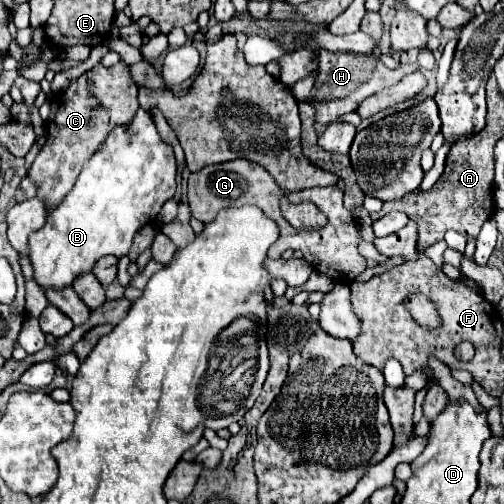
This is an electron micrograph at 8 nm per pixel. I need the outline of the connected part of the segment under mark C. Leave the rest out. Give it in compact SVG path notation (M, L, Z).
M118 62L110 68L96 64L92 70L72 80L64 92L52 96L48 140L28 172L28 178L36 184L36 196L46 204L46 212L52 212L72 190L84 162L98 150L110 130L134 116L138 110L136 94L138 86L130 76L130 66Z

